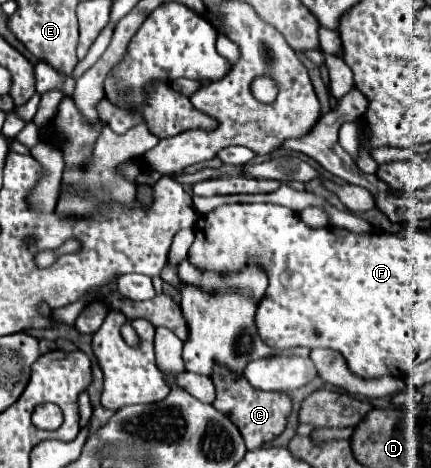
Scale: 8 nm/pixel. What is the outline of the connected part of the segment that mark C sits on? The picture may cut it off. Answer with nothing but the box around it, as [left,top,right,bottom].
[212,369,290,449]

